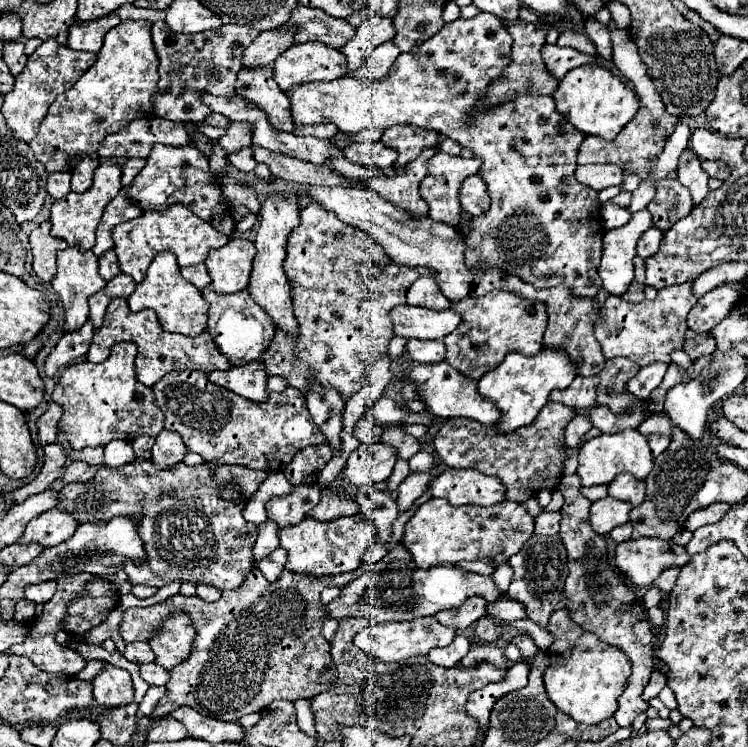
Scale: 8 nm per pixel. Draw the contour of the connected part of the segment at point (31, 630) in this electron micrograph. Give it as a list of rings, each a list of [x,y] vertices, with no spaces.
[[[78,573],[78,575],[64,575],[64,577],[60,577],[60,579],[58,579],[58,591],[56,591],[56,595],[52,597],[52,601],[48,601],[48,603],[44,605],[42,615],[36,617],[36,619],[32,619],[32,621],[28,623],[28,635],[26,635],[24,643],[14,645],[14,647],[10,649],[10,653],[28,657],[28,659],[30,659],[36,667],[40,667],[42,671],[76,675],[76,673],[86,665],[86,661],[84,661],[76,651],[58,645],[58,643],[54,641],[54,637],[56,637],[56,633],[60,631],[60,621],[62,621],[64,615],[66,615],[66,605],[68,605],[68,601],[70,601],[76,593],[82,593],[88,581],[92,581],[92,575],[88,575],[88,573]]]

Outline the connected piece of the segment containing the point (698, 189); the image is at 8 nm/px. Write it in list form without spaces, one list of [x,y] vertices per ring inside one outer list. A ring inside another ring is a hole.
[[[686,149],[680,155],[680,163],[678,163],[678,181],[690,189],[692,193],[692,203],[700,205],[702,199],[708,195],[708,175],[704,175],[704,169],[700,167],[700,159]]]

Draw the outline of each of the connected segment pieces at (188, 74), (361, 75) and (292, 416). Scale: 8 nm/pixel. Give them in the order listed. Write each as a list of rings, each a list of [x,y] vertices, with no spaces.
[[[158,21],[152,27],[152,39],[160,57],[160,81],[154,95],[154,115],[182,123],[202,123],[212,109],[200,101],[200,91],[212,95],[238,95],[236,73],[242,63],[244,49],[258,33],[246,25],[222,25],[202,33],[174,33],[166,23]]]
[[[388,41],[388,43],[382,43],[380,47],[376,47],[372,51],[372,55],[366,59],[364,67],[360,67],[360,71],[356,71],[356,79],[370,79],[370,81],[376,81],[376,79],[382,79],[388,69],[392,67],[392,63],[396,61],[396,57],[400,55],[400,49]]]
[[[172,371],[152,389],[156,405],[166,415],[166,429],[176,431],[186,447],[202,455],[206,463],[276,471],[288,465],[300,449],[326,441],[310,419],[304,395],[294,387],[270,392],[264,403],[252,403],[228,389],[216,387],[204,371]]]

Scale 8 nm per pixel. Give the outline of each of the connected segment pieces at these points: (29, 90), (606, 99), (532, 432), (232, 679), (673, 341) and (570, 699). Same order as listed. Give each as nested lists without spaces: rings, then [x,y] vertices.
[[[56,39],[44,41],[30,57],[24,67],[24,71],[16,77],[14,89],[4,95],[4,107],[2,113],[6,117],[8,127],[14,131],[16,139],[22,139],[30,143],[38,131],[40,121],[46,117],[48,107],[54,103],[54,99],[70,89],[96,61],[96,53],[86,51],[74,51],[66,45],[60,45]]]
[[[582,65],[566,73],[554,93],[556,109],[568,117],[568,121],[584,135],[596,135],[602,139],[614,139],[620,129],[636,115],[638,95],[614,73],[600,65]]]
[[[548,401],[532,425],[518,427],[510,433],[498,433],[492,425],[482,427],[482,423],[472,419],[448,419],[438,431],[434,445],[448,467],[476,469],[484,475],[500,477],[508,489],[508,499],[524,503],[540,489],[554,489],[560,483],[566,459],[564,451],[560,451],[560,445],[564,443],[564,429],[574,415],[576,411],[570,407]]]
[[[362,563],[358,569],[336,577],[308,577],[284,569],[274,583],[268,583],[262,571],[254,567],[244,585],[234,591],[224,591],[214,603],[206,603],[196,595],[184,597],[178,593],[160,605],[126,609],[120,627],[120,635],[126,643],[148,641],[174,611],[188,613],[196,629],[188,659],[170,669],[166,695],[160,699],[150,719],[164,719],[184,705],[200,705],[202,715],[236,721],[248,713],[262,711],[276,699],[312,699],[336,687],[330,643],[320,635],[326,617],[318,615],[318,595],[324,587],[348,585],[368,569],[370,565]]]
[[[690,281],[684,285],[672,285],[668,289],[660,289],[654,301],[646,299],[636,305],[610,295],[600,311],[604,319],[596,323],[596,339],[602,345],[604,357],[606,359],[628,357],[640,367],[646,367],[652,361],[670,365],[670,353],[674,349],[680,349],[684,343],[684,333],[688,329],[686,315],[696,305],[696,301],[698,299],[692,293]]]
[[[566,609],[552,613],[548,629],[556,637],[556,641],[548,649],[550,667],[544,673],[546,693],[550,695],[550,701],[556,705],[556,709],[586,725],[596,725],[612,717],[618,709],[618,697],[622,695],[632,671],[628,657],[620,649],[602,643],[596,635],[576,625]]]

